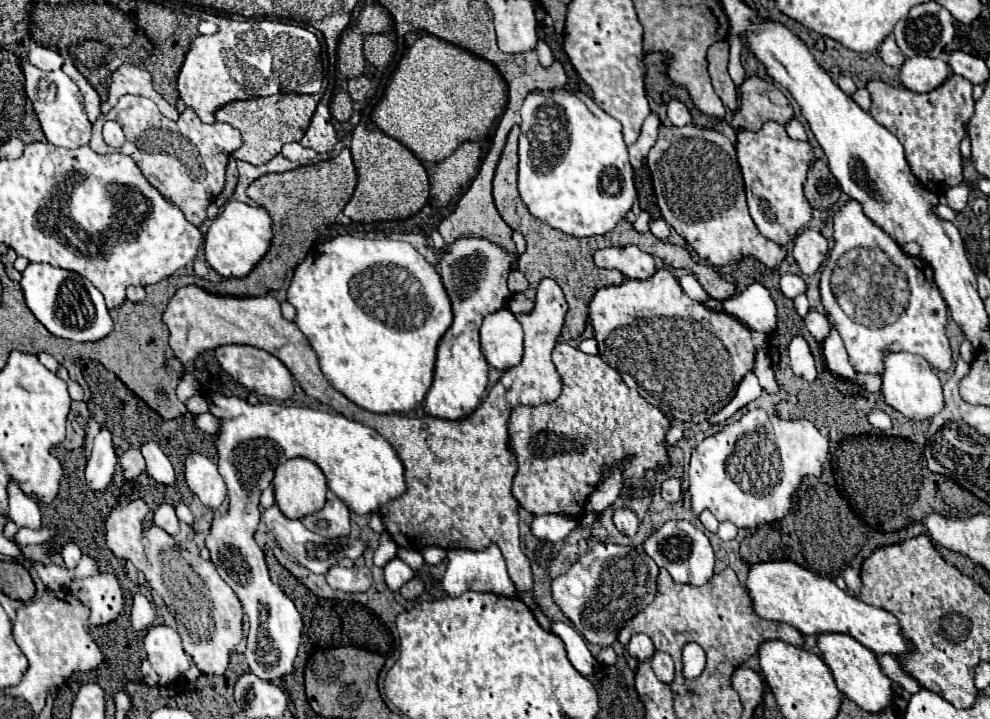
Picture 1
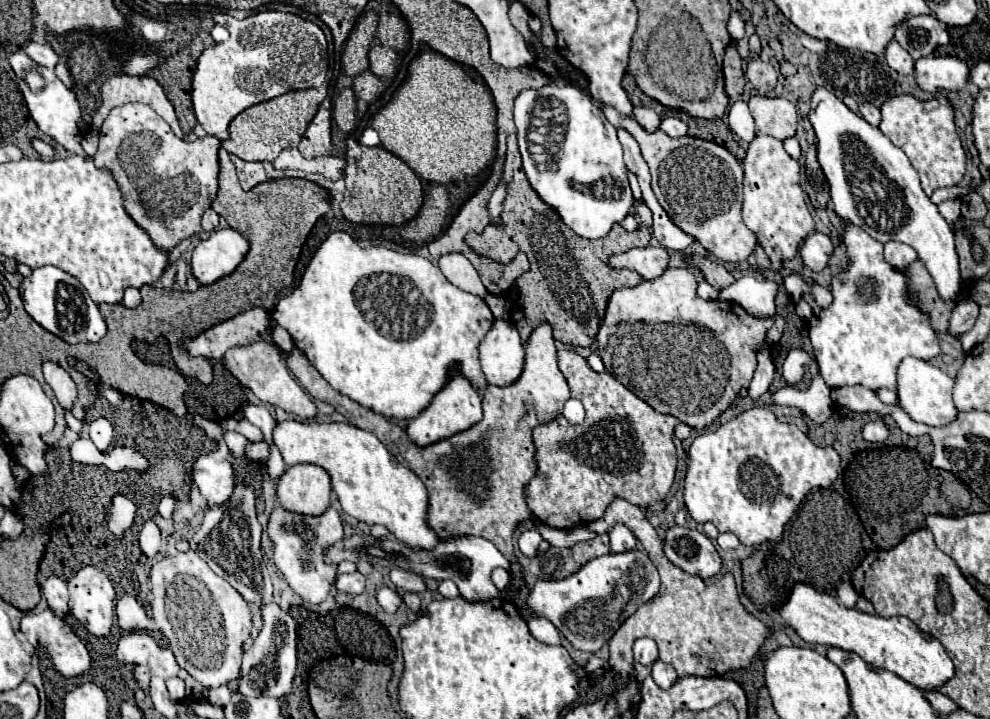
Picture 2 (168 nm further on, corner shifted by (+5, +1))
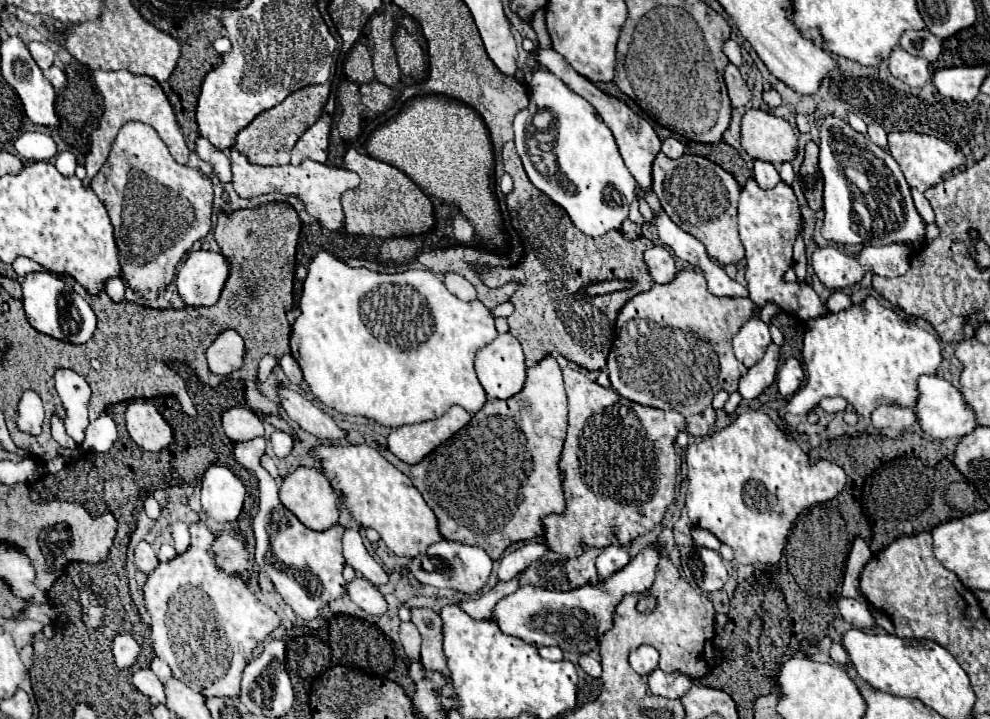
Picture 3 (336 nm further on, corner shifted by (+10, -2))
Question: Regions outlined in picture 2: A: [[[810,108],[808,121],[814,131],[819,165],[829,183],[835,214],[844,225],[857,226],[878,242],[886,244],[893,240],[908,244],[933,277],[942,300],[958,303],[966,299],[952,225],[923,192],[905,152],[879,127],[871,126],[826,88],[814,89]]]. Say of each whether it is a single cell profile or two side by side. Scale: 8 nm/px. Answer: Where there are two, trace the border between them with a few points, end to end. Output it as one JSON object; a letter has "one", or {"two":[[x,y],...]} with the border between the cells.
{"A":"one"}

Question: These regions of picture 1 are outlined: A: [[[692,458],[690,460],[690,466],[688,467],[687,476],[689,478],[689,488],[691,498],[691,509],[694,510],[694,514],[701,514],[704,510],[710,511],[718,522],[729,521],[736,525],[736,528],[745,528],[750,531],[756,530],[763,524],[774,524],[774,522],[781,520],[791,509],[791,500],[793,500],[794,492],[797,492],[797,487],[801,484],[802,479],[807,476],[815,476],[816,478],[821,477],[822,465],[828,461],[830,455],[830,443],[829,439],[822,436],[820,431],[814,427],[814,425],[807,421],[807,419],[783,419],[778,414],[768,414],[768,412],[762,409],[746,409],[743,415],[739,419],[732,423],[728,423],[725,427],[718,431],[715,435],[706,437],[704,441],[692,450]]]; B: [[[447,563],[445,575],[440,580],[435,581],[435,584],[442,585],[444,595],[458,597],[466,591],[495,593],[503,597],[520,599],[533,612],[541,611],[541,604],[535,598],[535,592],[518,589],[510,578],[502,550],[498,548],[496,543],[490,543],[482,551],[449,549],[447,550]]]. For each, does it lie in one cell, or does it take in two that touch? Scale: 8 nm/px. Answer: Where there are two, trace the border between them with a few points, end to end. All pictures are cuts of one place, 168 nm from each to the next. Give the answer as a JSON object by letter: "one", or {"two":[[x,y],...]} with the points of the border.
{"A":"one","B":"one"}

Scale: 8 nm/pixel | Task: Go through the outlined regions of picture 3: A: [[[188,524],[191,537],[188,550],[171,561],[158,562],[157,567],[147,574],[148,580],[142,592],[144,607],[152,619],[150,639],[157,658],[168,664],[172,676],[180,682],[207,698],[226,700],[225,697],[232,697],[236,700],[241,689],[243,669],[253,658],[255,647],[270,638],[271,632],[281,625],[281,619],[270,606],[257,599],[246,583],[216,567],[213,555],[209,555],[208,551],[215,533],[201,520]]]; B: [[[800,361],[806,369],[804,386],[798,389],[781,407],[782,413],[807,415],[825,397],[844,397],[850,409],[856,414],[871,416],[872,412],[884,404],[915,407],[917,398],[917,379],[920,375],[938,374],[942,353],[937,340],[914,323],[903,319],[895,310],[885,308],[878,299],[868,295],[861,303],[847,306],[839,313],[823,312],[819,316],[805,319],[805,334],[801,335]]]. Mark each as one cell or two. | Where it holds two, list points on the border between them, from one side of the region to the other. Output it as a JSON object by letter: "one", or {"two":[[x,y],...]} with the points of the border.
{"A":"one","B":"one"}

